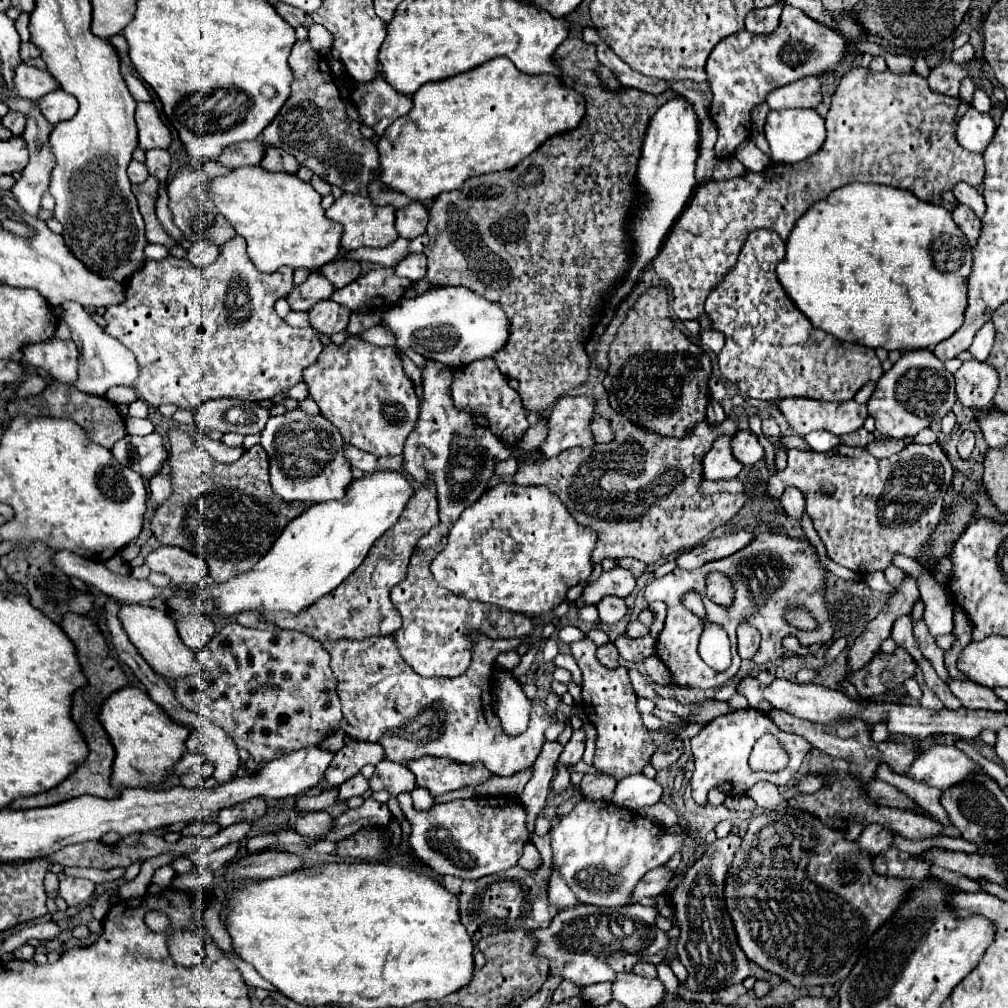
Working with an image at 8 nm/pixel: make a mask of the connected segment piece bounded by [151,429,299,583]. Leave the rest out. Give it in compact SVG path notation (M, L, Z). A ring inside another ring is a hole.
M183 429L169 431L169 475L173 481L173 493L165 505L159 505L151 517L151 531L161 545L175 545L187 551L201 555L211 571L215 583L225 583L227 579L249 571L273 545L279 533L285 529L289 521L293 521L299 513L297 509L281 501L271 485L269 485L269 459L261 445L253 445L247 449L239 461L221 465L213 461L203 447L191 441L191 437Z

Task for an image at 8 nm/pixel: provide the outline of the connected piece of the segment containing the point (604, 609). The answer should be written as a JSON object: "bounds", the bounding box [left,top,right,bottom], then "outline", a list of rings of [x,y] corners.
{"bounds":[597,597,627,625],"outline":[[[605,597],[597,603],[597,609],[599,609],[599,617],[601,617],[601,623],[605,625],[613,625],[617,623],[619,619],[625,617],[627,613],[627,605],[623,599],[617,599],[617,597]]]}

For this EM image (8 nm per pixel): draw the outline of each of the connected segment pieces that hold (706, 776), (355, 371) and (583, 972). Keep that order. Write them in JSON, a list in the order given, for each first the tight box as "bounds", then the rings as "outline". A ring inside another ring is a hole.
[{"bounds":[690,709,811,805],"outline":[[[755,709],[733,711],[729,715],[713,719],[711,723],[707,723],[701,729],[700,733],[691,738],[690,744],[693,759],[695,759],[695,771],[693,771],[691,777],[691,789],[692,797],[697,805],[707,805],[707,793],[709,793],[711,787],[719,787],[727,795],[739,795],[739,793],[749,791],[759,781],[769,781],[769,783],[775,783],[779,787],[787,785],[795,777],[795,773],[799,771],[799,765],[801,765],[803,757],[811,751],[811,745],[803,737],[779,731],[767,715],[763,715],[761,711],[755,711]],[[765,733],[775,735],[779,739],[779,743],[785,747],[785,751],[791,755],[791,761],[787,763],[787,767],[783,771],[757,773],[757,771],[749,769],[749,763],[747,763],[749,753],[751,753],[755,741]],[[733,787],[735,787],[735,793],[733,793]]]},{"bounds":[303,337,419,457],"outline":[[[347,337],[347,341],[337,347],[329,345],[319,355],[317,363],[303,371],[303,379],[309,387],[309,395],[319,405],[323,417],[327,417],[343,435],[347,445],[363,449],[375,457],[401,455],[405,439],[415,429],[419,415],[419,399],[415,395],[411,379],[403,373],[401,357],[393,347],[377,347],[359,337]]]},{"bounds":[533,903,669,985],"outline":[[[639,903],[627,905],[627,907],[593,907],[593,905],[577,905],[573,909],[561,909],[555,919],[551,921],[551,927],[533,931],[537,937],[535,953],[541,957],[547,957],[551,961],[551,971],[555,975],[561,975],[563,979],[575,983],[575,985],[591,985],[591,983],[603,983],[603,981],[615,981],[617,973],[629,973],[633,965],[637,963],[653,963],[659,965],[667,955],[669,937],[665,931],[657,927],[657,909],[655,907],[643,907]]]}]

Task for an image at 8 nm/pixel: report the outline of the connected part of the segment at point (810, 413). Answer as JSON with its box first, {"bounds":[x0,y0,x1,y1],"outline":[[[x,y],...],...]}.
{"bounds":[777,397,867,435],"outline":[[[787,397],[785,401],[779,401],[777,407],[797,435],[807,435],[819,429],[833,435],[845,435],[863,427],[863,421],[867,419],[867,407],[853,399],[845,403],[825,403]]]}

